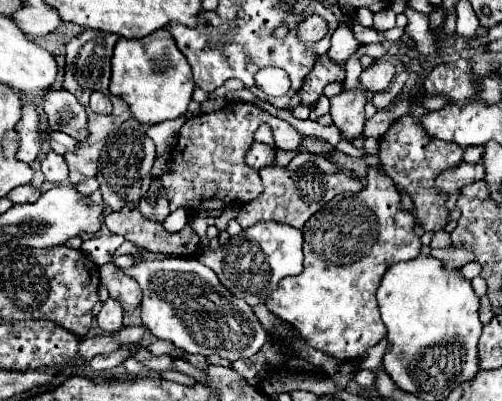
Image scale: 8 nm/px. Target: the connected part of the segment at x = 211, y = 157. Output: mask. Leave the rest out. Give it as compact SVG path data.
M229 103L221 111L187 119L179 131L177 145L173 147L169 171L159 177L169 201L169 209L185 209L187 213L197 213L255 201L263 193L263 187L255 169L245 163L245 153L255 143L253 133L261 123L271 125L273 143L277 149L293 151L299 147L301 135L287 121L257 109L253 103Z

